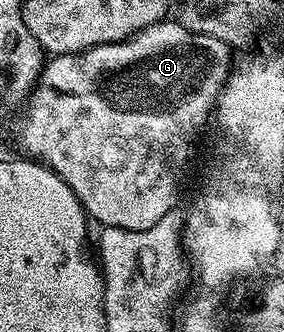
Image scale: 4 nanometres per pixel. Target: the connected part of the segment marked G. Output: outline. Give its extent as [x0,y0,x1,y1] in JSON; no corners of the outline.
[18,20,232,230]

